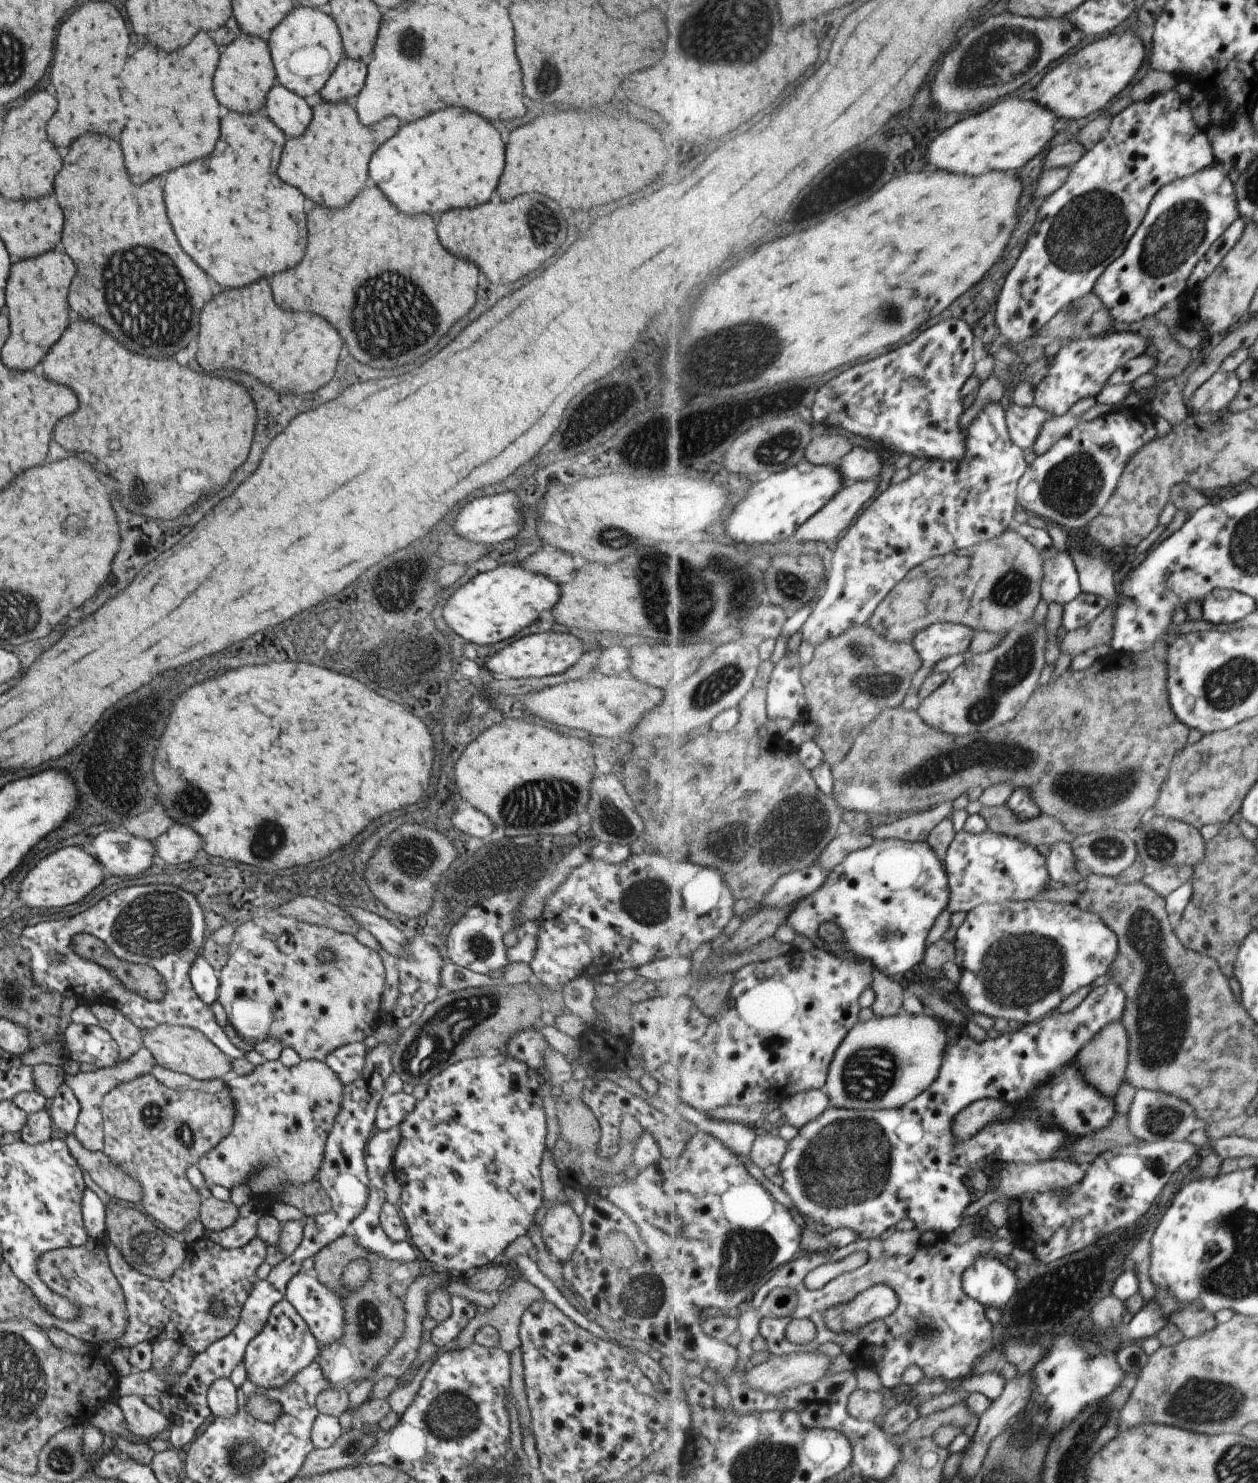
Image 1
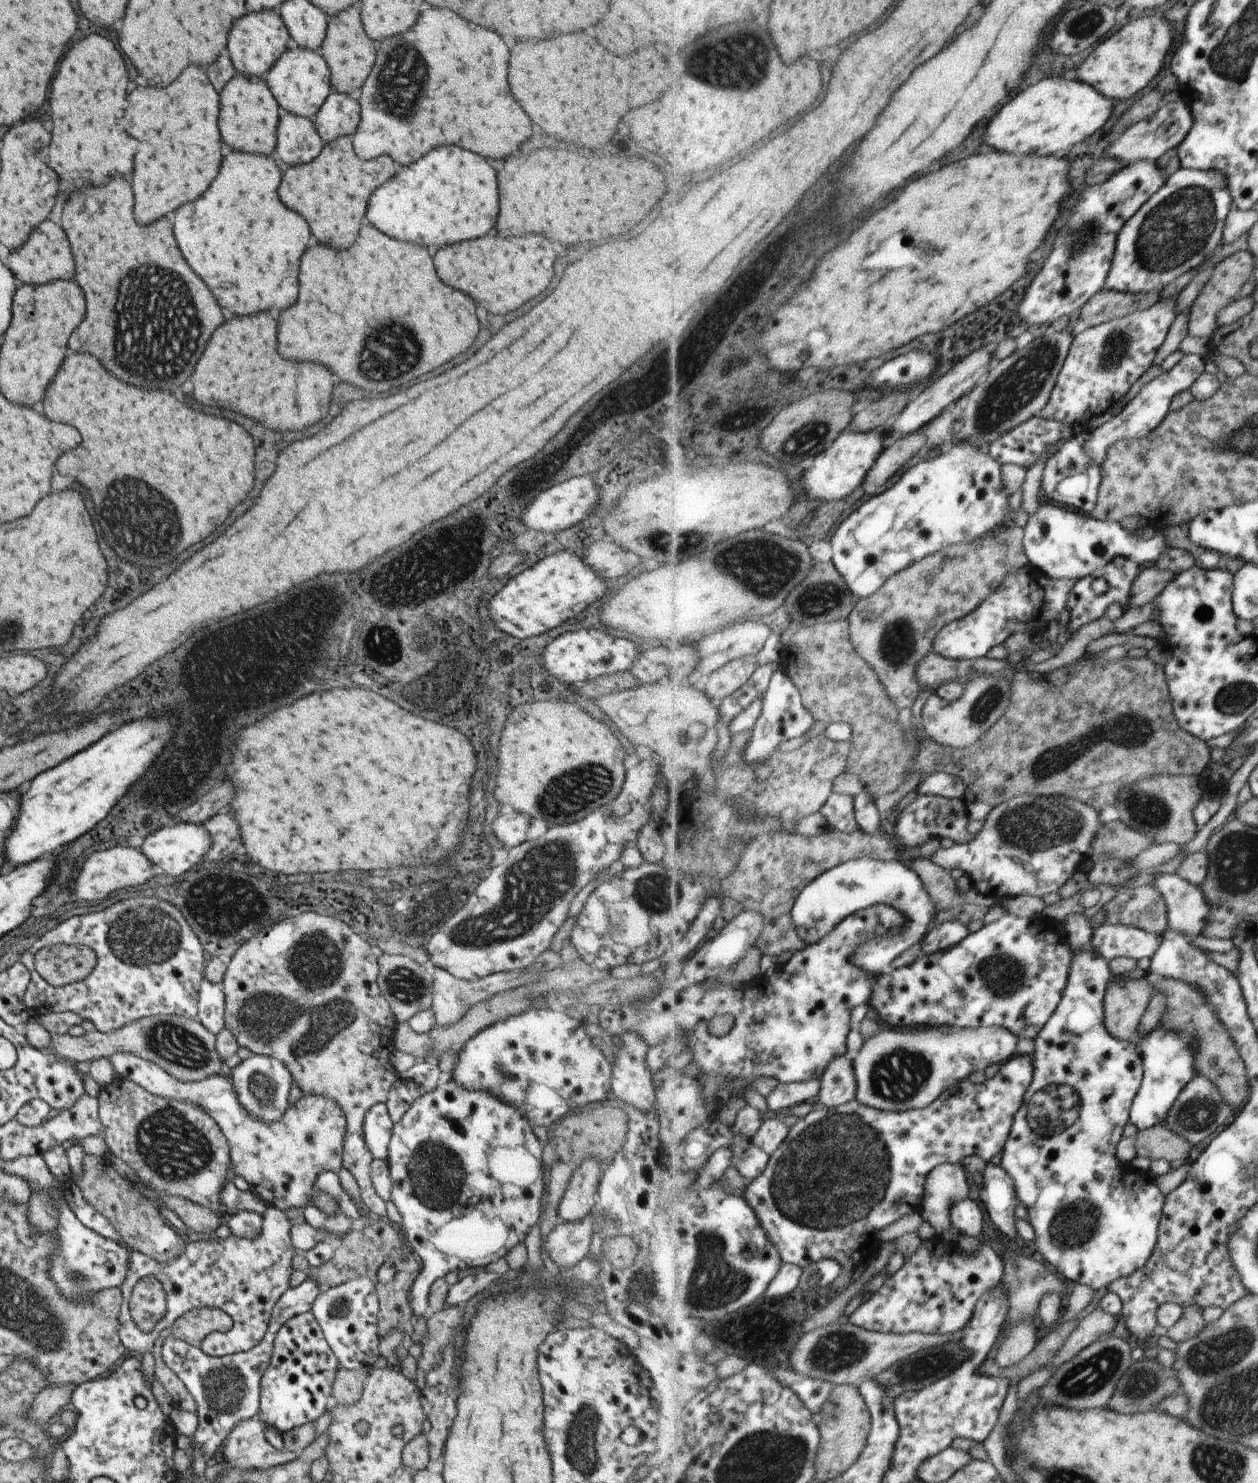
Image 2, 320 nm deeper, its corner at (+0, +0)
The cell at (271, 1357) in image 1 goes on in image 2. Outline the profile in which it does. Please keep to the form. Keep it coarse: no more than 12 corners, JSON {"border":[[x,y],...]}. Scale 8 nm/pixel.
{"border":[[311,1311],[275,1333],[259,1422],[280,1436],[331,1404],[339,1370]]}

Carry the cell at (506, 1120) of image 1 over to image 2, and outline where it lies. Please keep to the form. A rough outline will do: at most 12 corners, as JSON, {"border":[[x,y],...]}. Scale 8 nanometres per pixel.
{"border":[[447,1080],[392,1126],[408,1292],[483,1269],[541,1215],[542,1147]]}

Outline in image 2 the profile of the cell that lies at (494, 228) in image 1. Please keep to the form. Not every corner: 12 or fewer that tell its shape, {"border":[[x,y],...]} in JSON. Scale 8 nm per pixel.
{"border":[[495,232],[433,258],[445,286],[489,314],[547,288],[547,238]]}

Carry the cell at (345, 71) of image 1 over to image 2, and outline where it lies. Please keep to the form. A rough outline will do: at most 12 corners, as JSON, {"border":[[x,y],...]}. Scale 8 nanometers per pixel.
{"border":[[331,90],[311,122],[326,145],[357,128],[356,95]]}

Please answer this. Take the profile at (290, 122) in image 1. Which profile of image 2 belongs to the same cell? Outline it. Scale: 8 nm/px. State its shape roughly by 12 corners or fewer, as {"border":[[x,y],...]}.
{"border":[[279,112],[276,147],[289,166],[323,146],[310,119]]}

